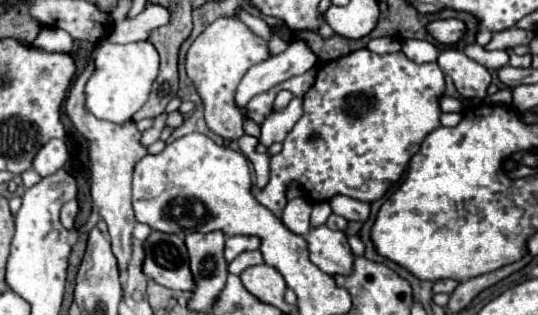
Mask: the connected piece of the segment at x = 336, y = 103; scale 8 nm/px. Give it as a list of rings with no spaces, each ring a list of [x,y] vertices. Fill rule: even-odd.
[[[367,49],[353,51],[347,57],[329,61],[319,69],[313,87],[303,97],[303,117],[295,123],[295,127],[283,141],[283,151],[271,157],[269,183],[255,193],[255,199],[263,207],[273,211],[279,219],[283,213],[283,205],[287,205],[285,193],[291,183],[297,183],[305,191],[309,203],[321,203],[335,195],[347,195],[367,203],[381,199],[401,179],[407,163],[419,151],[423,137],[427,137],[427,133],[435,131],[441,125],[439,99],[445,91],[445,75],[437,63],[419,65],[407,59],[403,53],[377,55],[371,51],[363,51]],[[373,59],[379,59],[379,65],[371,65]],[[313,133],[317,133],[317,139],[309,141]]]

